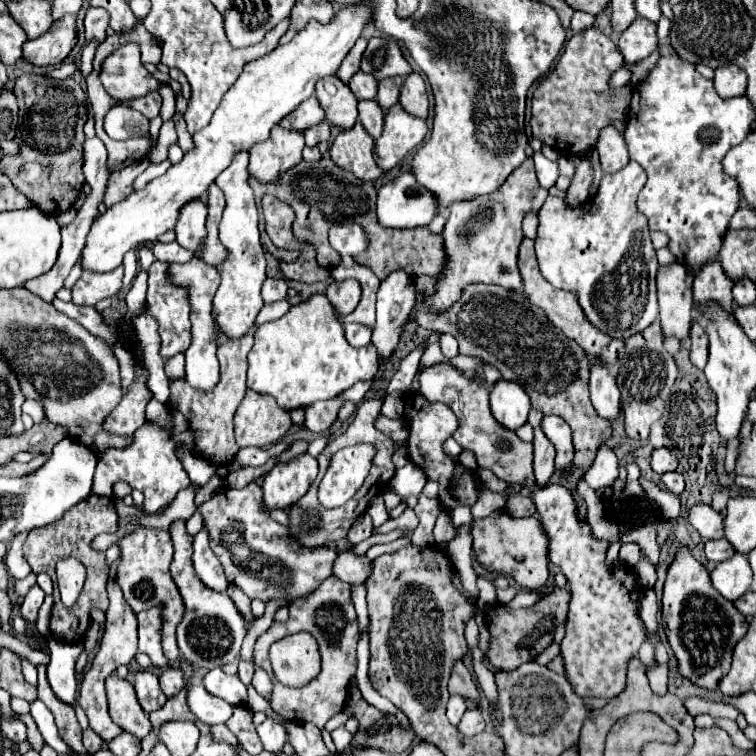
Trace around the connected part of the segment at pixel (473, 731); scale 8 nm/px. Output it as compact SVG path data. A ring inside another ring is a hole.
M478 707L468 709L468 711L464 713L460 725L458 725L458 729L460 729L464 735L468 735L468 737L478 735L478 733L480 733L480 727L486 727L486 721L484 721L484 717L482 717L482 713L480 713Z

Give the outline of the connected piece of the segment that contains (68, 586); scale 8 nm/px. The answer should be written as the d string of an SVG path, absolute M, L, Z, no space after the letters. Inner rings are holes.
M64 559L56 565L56 575L58 575L58 589L62 595L62 603L70 607L82 591L86 569L76 559Z

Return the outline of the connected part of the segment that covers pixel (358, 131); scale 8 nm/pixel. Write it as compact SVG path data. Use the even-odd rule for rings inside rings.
M356 123L352 129L342 131L334 139L328 153L338 167L352 171L360 179L374 181L382 175L382 169L374 161L372 145L374 145L372 137L364 131L360 123Z

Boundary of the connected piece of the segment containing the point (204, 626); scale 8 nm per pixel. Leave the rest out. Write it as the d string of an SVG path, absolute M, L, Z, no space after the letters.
M182 519L174 521L168 531L170 531L172 543L174 543L174 559L172 559L172 565L170 565L170 573L172 573L174 583L178 585L178 591L182 595L182 601L184 601L184 607L186 607L184 617L178 623L178 629L176 629L178 649L182 653L182 657L188 659L188 663L194 665L194 667L214 669L214 667L228 665L240 653L240 645L242 645L242 639L246 635L244 619L226 593L210 591L208 587L204 587L196 579L194 569L192 569L192 561L190 561L192 537L186 533L184 521Z

